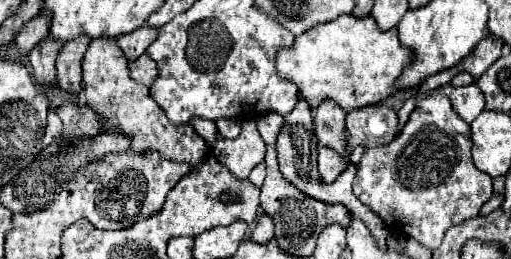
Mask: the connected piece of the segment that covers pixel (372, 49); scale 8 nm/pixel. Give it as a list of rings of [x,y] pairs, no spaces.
[[[339,16],[333,22],[319,24],[303,36],[297,36],[293,48],[279,50],[277,70],[283,78],[299,86],[311,108],[331,98],[345,112],[351,112],[353,108],[373,106],[393,96],[399,90],[399,76],[413,60],[415,54],[401,46],[397,28],[383,32],[377,28],[373,16]]]

